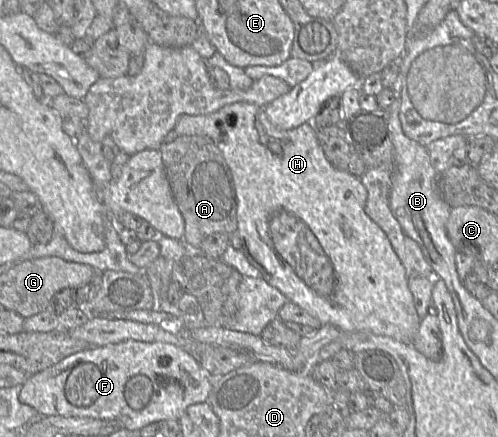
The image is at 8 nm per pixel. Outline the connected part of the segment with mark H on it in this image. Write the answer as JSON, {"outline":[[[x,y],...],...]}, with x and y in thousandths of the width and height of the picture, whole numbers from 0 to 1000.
{"outline":[[[472,233],[452,240],[436,256],[418,263],[365,263],[355,275],[349,300],[359,311],[418,311],[446,348],[472,419],[478,531],[486,549],[488,579],[500,602],[526,625],[526,634],[534,645],[562,664],[580,691],[614,709],[649,744],[669,744],[691,757],[737,757],[813,785],[827,783],[841,753],[845,730],[837,719],[829,675],[819,657],[813,611],[793,579],[773,531],[735,490],[733,467],[739,442],[725,410],[681,389],[665,375],[643,332],[637,297],[627,279],[612,281],[586,297],[564,297],[546,286],[528,245],[496,233]]]}

